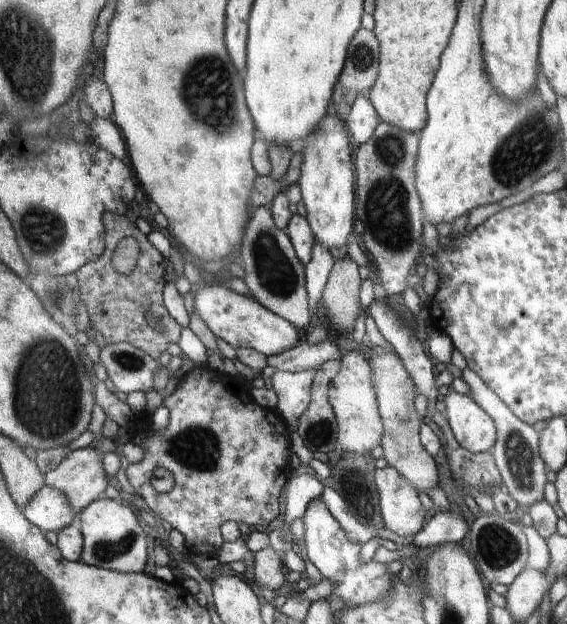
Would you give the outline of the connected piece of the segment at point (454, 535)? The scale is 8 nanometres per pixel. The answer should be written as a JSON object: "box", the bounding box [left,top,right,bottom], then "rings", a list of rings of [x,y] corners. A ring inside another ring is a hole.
{"box":[410,511,469,548],"rings":[[[450,511],[435,514],[425,527],[415,535],[410,545],[423,548],[440,546],[444,543],[457,543],[465,539],[469,533],[469,525],[463,515],[457,515]]]}

